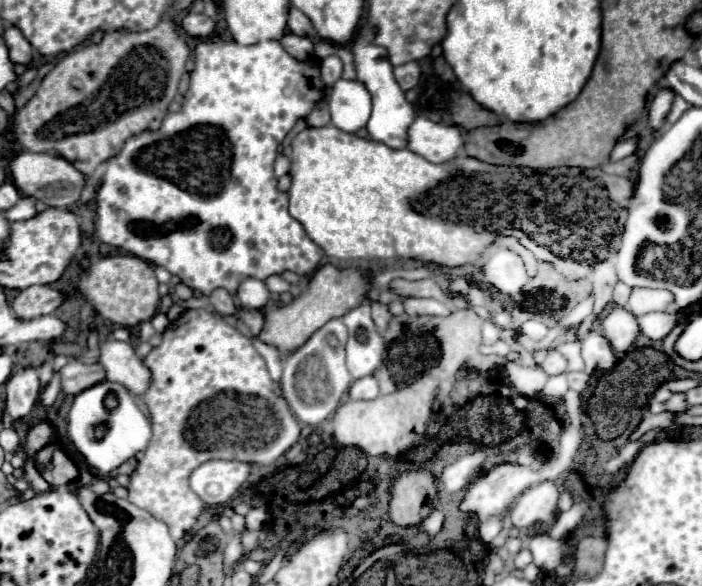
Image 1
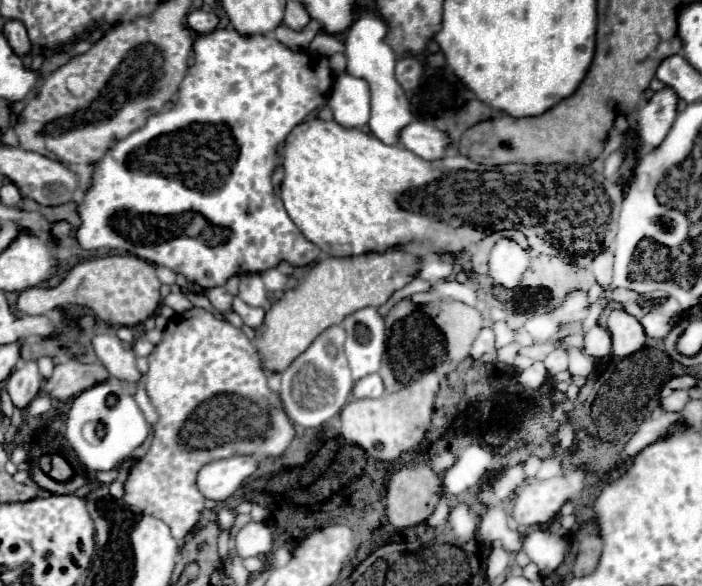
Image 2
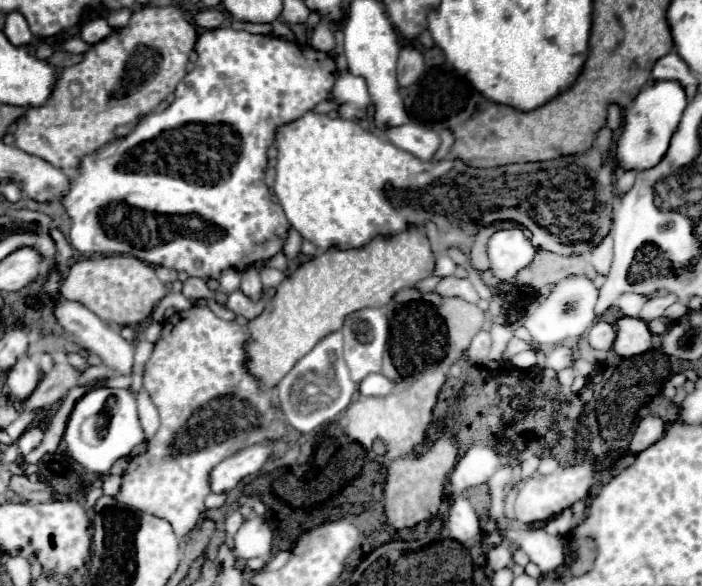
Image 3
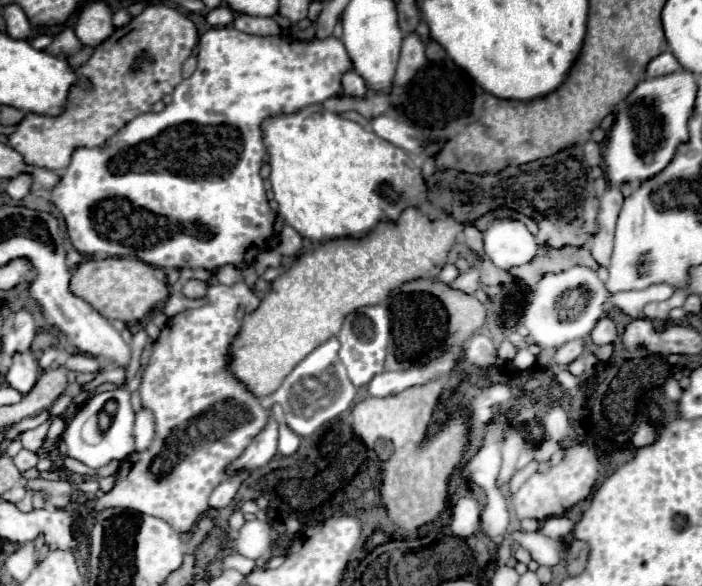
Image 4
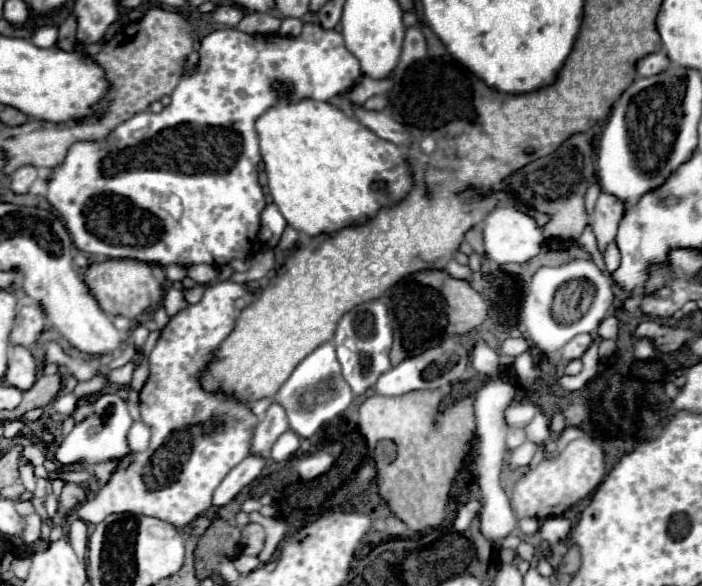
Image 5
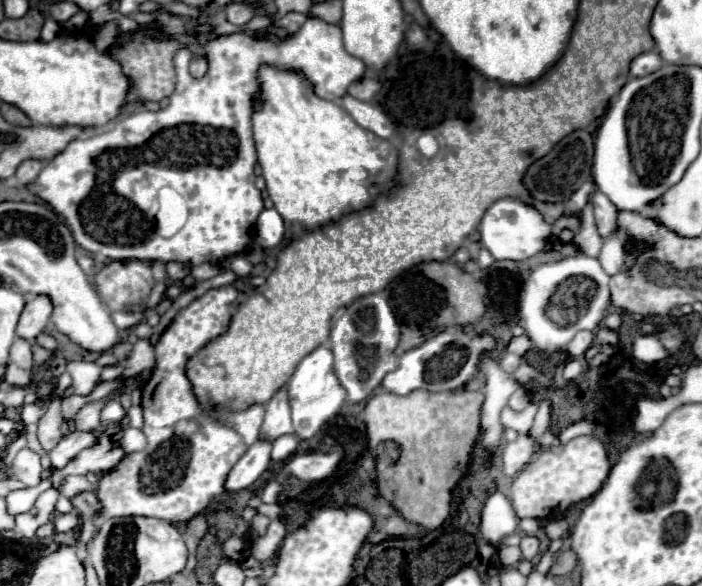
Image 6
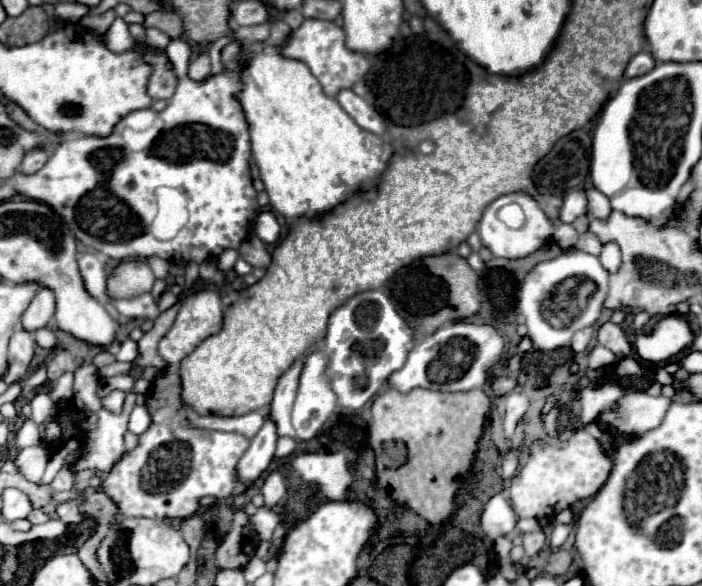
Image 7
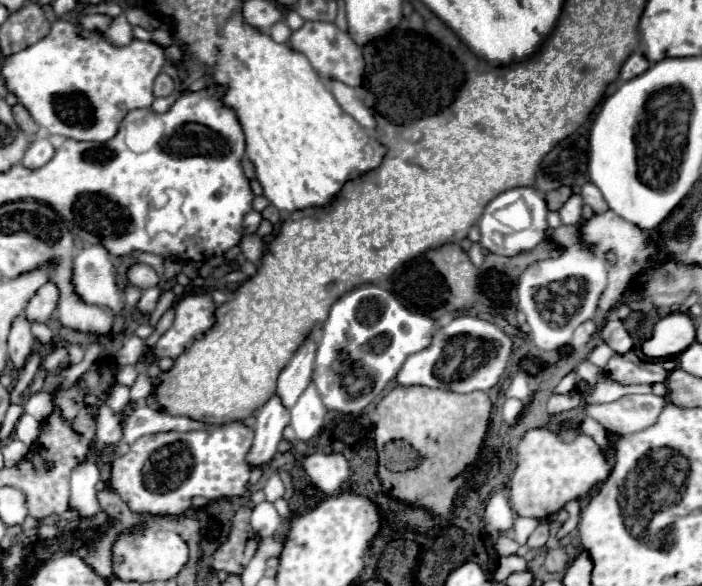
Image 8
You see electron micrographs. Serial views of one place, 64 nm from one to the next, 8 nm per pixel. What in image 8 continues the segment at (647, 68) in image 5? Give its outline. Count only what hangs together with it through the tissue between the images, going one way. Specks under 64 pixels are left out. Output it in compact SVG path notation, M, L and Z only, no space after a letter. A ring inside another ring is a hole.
M638 50L638 52L634 52L634 54L624 62L624 66L620 68L620 76L618 76L618 80L626 82L626 80L630 80L630 78L642 74L648 66L650 66L648 60L646 60L646 58L642 56L642 52Z

